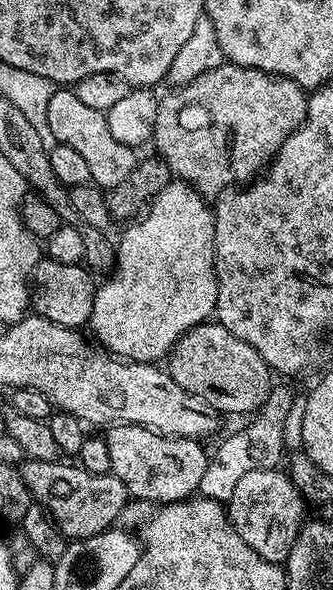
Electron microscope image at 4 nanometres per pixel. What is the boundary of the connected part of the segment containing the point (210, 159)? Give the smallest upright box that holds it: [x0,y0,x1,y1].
[152,61,308,196]

